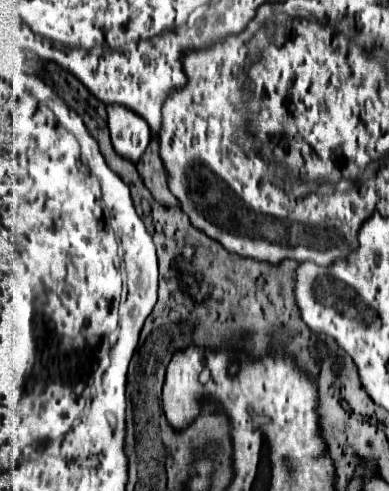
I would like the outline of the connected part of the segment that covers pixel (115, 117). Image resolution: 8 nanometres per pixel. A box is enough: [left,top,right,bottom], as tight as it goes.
[106,106,152,162]

